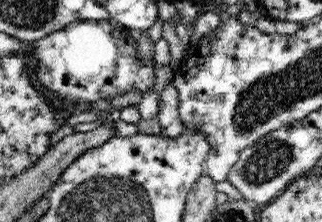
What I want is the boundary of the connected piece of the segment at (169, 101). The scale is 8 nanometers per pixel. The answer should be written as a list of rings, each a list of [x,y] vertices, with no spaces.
[[[171,81],[162,92],[158,114],[156,115],[159,118],[160,135],[163,138],[167,138],[167,136],[169,138],[179,138],[186,130],[181,123],[181,118],[179,118],[179,95],[173,83]]]

